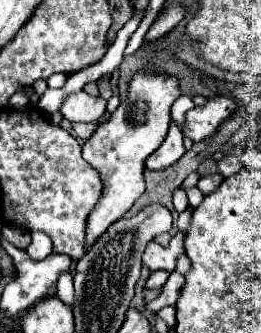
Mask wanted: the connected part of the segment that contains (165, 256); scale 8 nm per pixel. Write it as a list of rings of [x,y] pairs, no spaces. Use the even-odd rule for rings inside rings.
[[[178,232],[170,241],[168,247],[158,245],[158,243],[150,243],[142,255],[144,265],[150,271],[168,271],[172,273],[176,269],[176,260],[179,255],[185,252],[184,248],[185,234]]]

